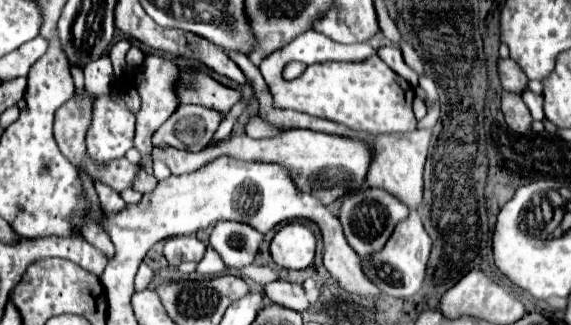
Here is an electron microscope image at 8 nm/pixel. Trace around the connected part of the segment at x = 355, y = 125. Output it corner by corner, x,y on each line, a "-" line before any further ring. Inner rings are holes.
272,53
260,63
260,71
270,85
276,109
294,109
314,117
334,119
334,123
345,125
354,131
364,131
372,137
416,129
416,117
412,113
414,89
408,81
386,67
380,57
370,57
364,63
316,63
310,65
300,77
286,81
282,79
282,73
276,71
276,53

